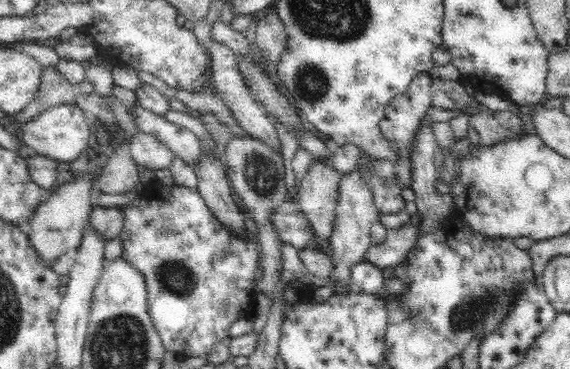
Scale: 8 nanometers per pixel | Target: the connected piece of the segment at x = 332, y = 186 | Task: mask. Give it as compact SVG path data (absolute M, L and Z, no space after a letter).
M315 162L298 187L299 209L318 242L325 242L332 235L340 178L341 174L333 167Z

